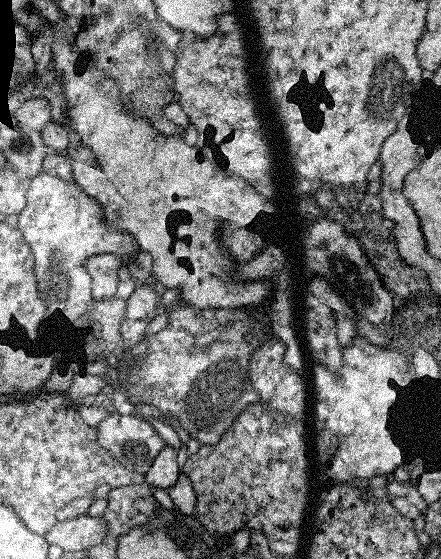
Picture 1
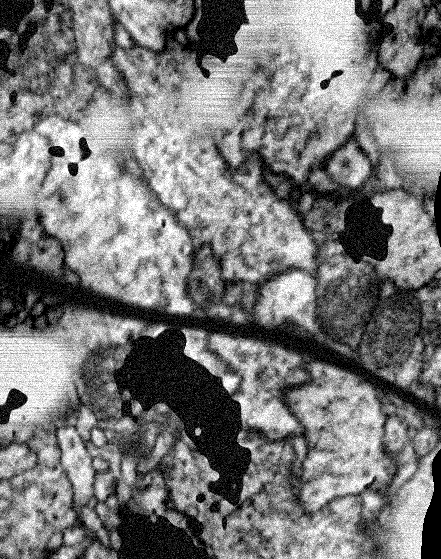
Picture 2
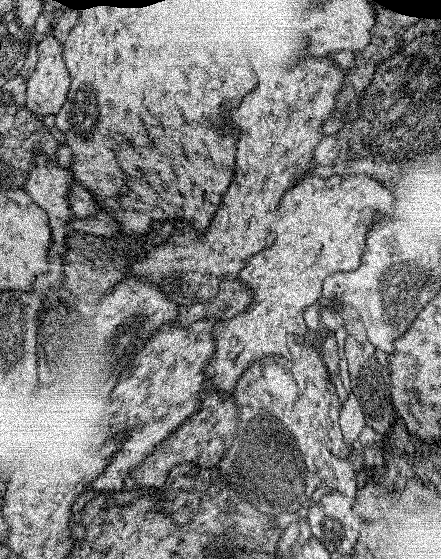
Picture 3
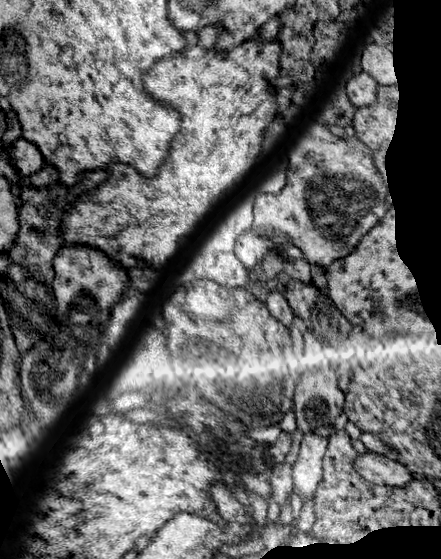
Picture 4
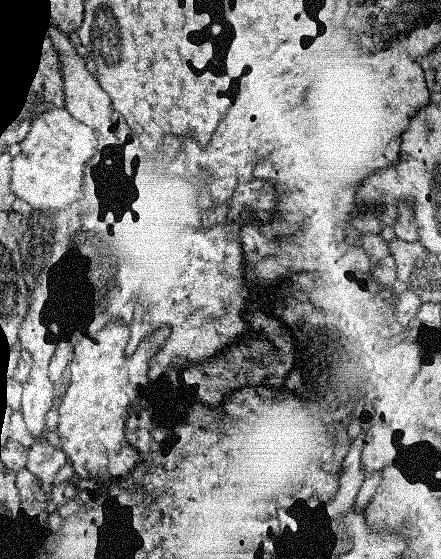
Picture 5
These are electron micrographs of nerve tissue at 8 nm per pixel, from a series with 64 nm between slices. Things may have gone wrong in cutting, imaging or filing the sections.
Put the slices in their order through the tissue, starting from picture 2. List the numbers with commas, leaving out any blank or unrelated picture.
2, 4, 3, 5, 1

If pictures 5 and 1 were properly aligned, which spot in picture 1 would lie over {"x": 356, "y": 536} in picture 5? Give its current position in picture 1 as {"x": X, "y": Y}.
{"x": 187, "y": 556}

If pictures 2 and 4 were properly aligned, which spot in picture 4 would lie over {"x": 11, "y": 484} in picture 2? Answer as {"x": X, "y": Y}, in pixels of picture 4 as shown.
{"x": 377, "y": 489}

